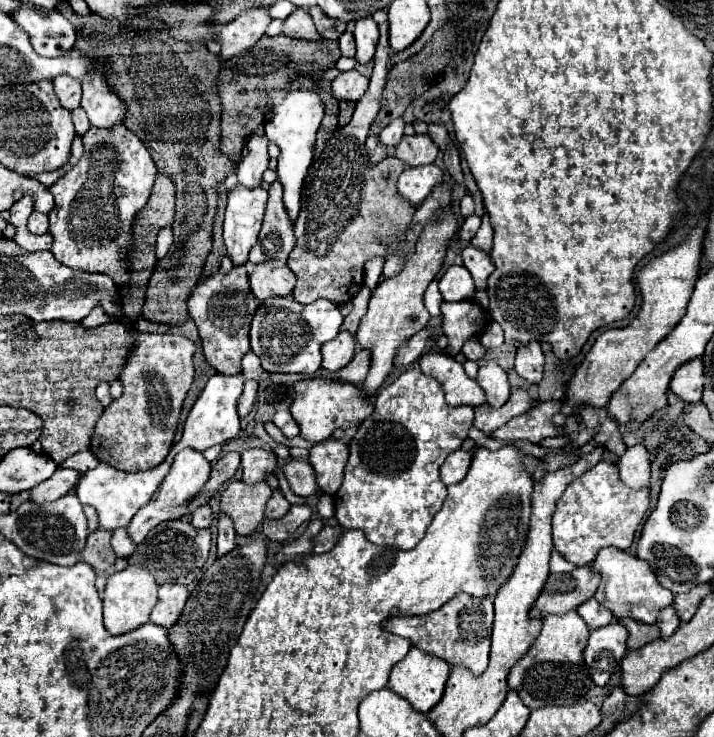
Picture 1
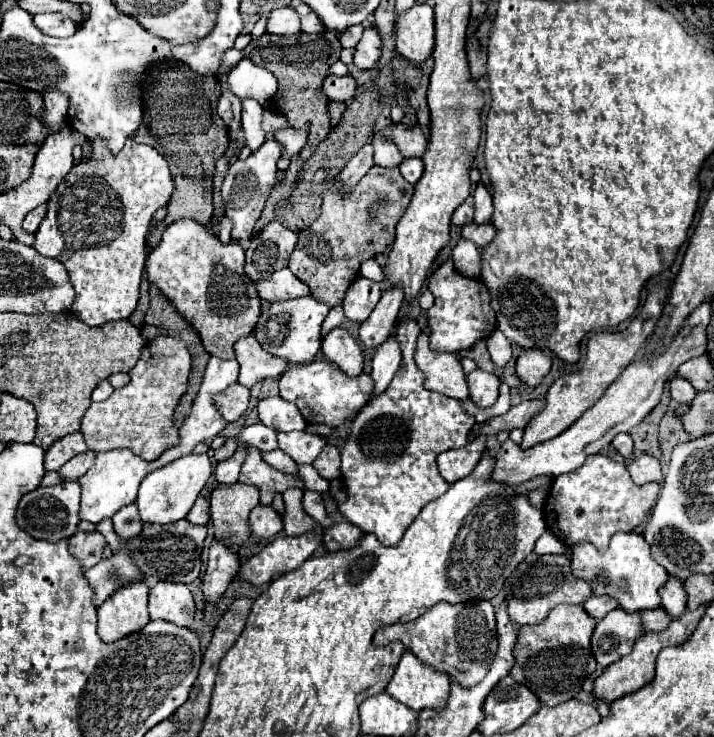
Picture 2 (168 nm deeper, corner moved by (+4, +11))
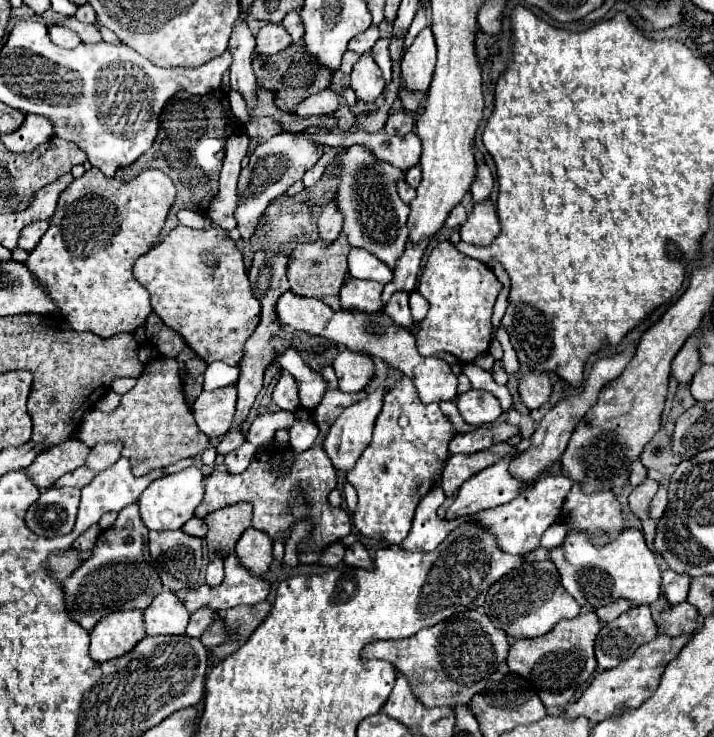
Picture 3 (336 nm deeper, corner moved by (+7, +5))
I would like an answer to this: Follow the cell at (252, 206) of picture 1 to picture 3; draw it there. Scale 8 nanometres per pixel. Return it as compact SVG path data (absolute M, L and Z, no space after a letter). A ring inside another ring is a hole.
M280 134L274 136L272 140L260 144L252 156L248 166L242 168L240 178L238 178L238 196L240 196L240 204L234 212L234 218L238 222L238 232L242 240L248 240L256 226L258 226L258 218L262 216L262 212L266 210L266 206L276 200L278 196L282 196L296 180L300 180L304 176L304 172L308 168L312 168L320 154L316 152L316 146L320 146L318 142L312 142L310 138L298 138L298 136L290 136L290 134Z

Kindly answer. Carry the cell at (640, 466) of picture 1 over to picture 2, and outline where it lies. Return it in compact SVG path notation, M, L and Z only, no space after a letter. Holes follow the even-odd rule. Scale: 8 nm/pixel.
M641 454L627 466L631 478L635 484L649 484L649 482L661 482L663 472L659 466L659 460L653 458L651 454Z

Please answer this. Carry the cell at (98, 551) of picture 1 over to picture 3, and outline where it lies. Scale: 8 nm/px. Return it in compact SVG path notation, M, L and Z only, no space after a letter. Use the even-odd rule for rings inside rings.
M70 548L70 550L66 550L66 552L60 554L60 556L52 556L48 564L50 564L50 570L52 570L52 574L56 576L56 580L64 582L82 562L84 562L82 552L76 550L76 548Z

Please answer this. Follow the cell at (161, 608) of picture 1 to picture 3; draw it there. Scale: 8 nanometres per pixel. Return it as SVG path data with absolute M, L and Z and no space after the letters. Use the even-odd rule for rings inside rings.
M160 592L152 604L144 610L146 634L184 634L190 620L190 612L182 604L182 600L172 592Z

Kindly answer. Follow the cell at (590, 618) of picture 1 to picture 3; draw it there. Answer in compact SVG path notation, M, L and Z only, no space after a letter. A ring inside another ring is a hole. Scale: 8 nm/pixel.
M620 600L620 602L614 602L614 604L610 604L610 606L604 606L604 608L598 608L596 610L596 616L600 618L600 622L612 622L612 620L616 620L622 612L626 612L626 610L630 610L630 602L628 600Z

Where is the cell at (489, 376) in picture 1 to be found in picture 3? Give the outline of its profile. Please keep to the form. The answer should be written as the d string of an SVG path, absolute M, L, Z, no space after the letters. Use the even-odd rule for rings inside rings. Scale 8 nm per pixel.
M472 388L464 394L460 394L456 400L456 406L468 424L494 422L502 414L500 402L486 390Z

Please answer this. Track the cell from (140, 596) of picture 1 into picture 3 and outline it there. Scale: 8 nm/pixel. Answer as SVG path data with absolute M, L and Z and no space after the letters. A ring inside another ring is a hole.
M144 610L110 612L94 626L90 636L90 656L96 662L118 658L146 636Z

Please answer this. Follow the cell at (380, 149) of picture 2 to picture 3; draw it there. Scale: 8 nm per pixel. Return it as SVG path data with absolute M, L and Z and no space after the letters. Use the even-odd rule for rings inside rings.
M404 176L396 180L396 188L398 188L398 194L400 194L400 198L402 198L406 204L408 204L408 202L410 202L410 200L416 196L416 190L408 186L408 182L404 180Z

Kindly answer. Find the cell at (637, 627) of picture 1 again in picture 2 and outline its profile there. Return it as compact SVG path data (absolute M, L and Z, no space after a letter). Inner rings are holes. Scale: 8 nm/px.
M663 608L645 610L645 612L641 612L641 618L643 618L643 630L645 632L667 630L667 626L673 622L673 616L667 616L667 612L663 612ZM667 618L669 618L669 622L667 622Z

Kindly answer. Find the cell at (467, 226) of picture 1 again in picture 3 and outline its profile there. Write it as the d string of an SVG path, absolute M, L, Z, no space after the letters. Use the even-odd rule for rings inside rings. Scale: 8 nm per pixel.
M458 204L458 206L450 212L450 216L446 218L446 226L448 226L448 228L460 228L464 222L466 222L466 210Z

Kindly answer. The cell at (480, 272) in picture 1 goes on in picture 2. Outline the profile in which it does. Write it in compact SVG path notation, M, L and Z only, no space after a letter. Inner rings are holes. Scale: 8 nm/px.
M489 222L489 224L467 224L463 228L463 238L475 242L479 248L487 246L495 236L495 226Z

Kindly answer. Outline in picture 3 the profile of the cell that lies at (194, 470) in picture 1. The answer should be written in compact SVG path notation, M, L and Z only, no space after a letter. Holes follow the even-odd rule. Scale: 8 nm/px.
M190 466L176 474L162 476L154 480L140 496L140 516L142 522L148 526L148 530L180 530L188 518L194 516L194 508L200 504L204 496L204 474L200 468Z

